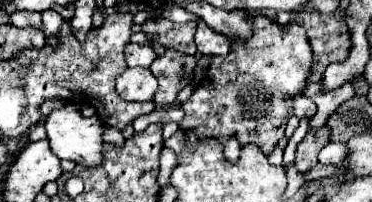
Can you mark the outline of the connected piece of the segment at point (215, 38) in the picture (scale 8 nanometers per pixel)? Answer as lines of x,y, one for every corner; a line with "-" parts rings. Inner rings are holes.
204,21
198,23
194,43
198,47
198,53
202,53
202,55
224,57
230,53
230,41
226,37
222,37
220,33
214,33
212,29
208,29
208,25
204,25

